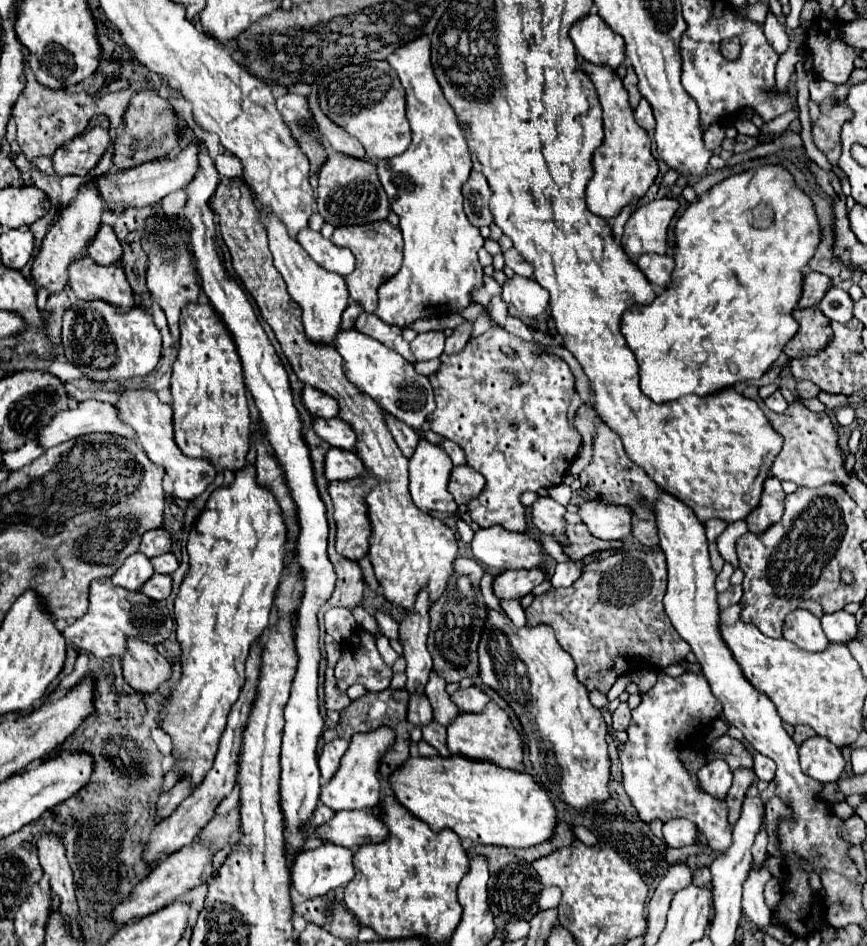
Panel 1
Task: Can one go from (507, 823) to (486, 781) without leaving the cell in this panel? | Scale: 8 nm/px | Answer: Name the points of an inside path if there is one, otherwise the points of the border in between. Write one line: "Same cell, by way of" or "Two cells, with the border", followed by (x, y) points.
Same cell, by way of (505, 798)

